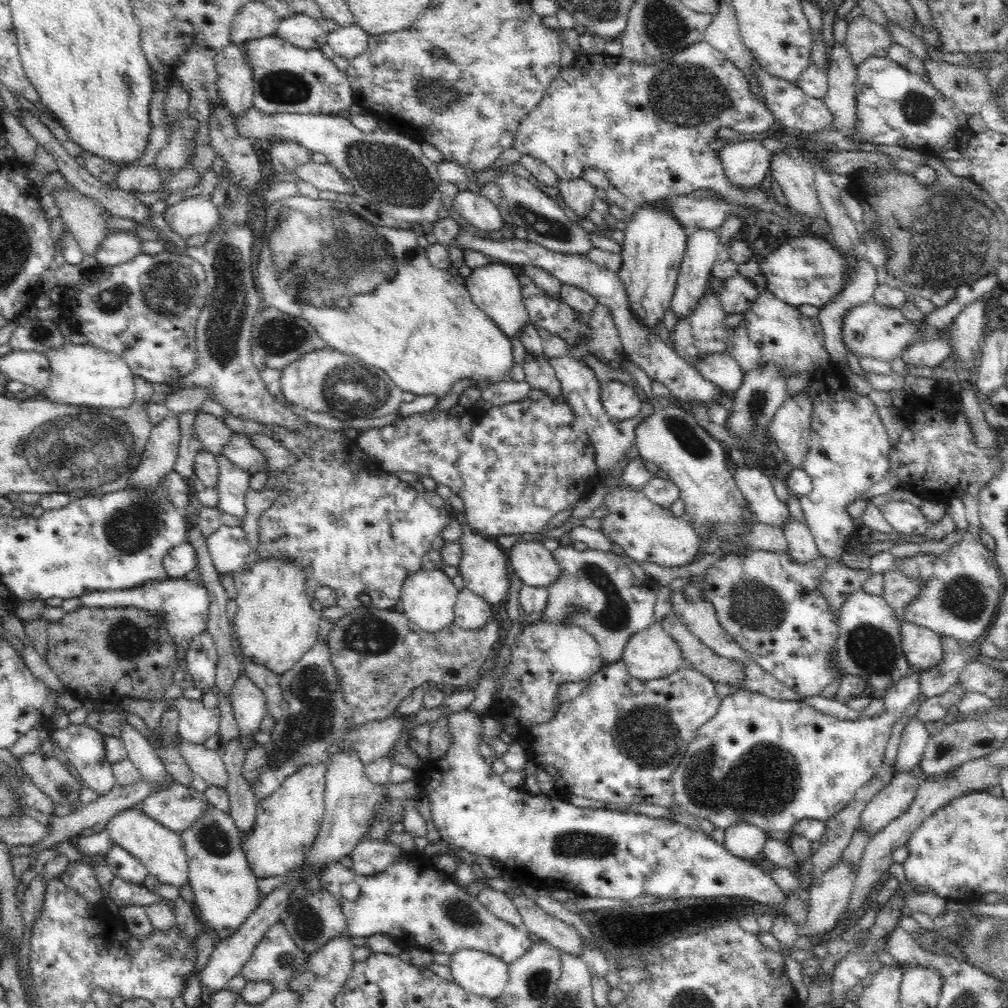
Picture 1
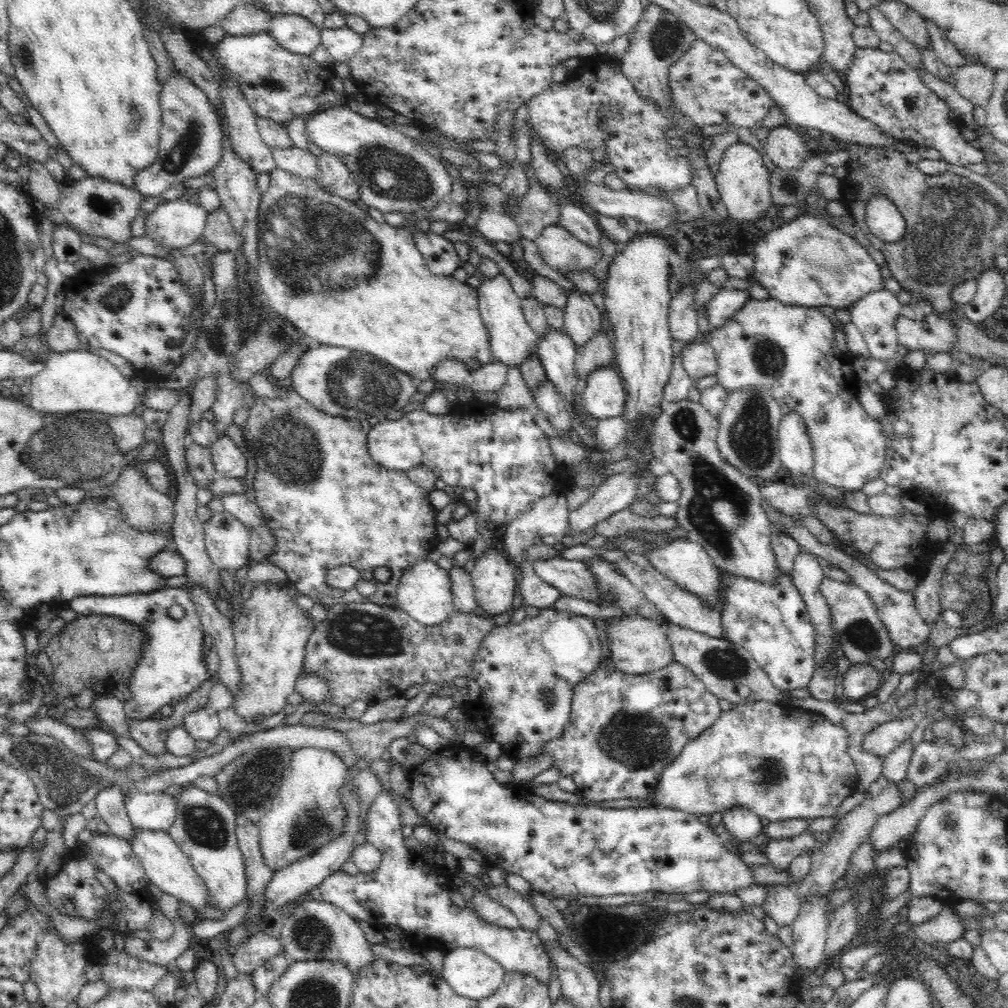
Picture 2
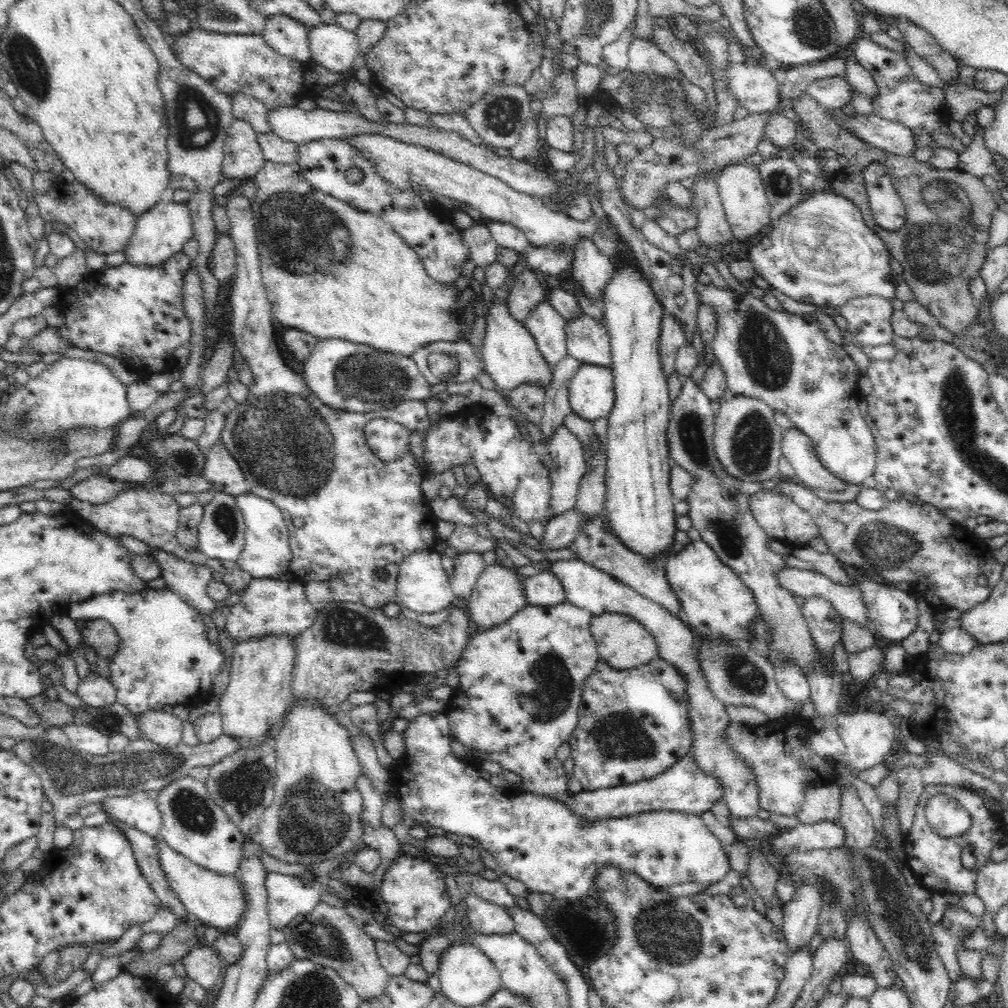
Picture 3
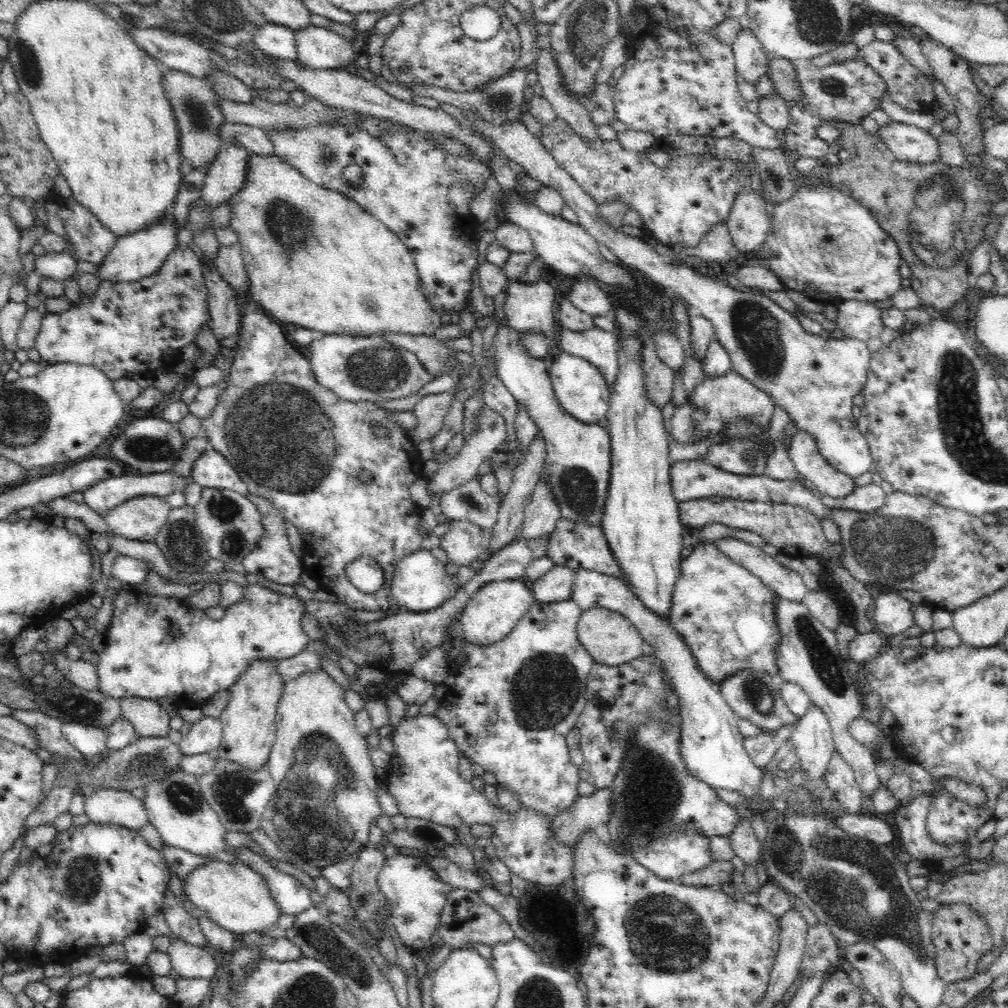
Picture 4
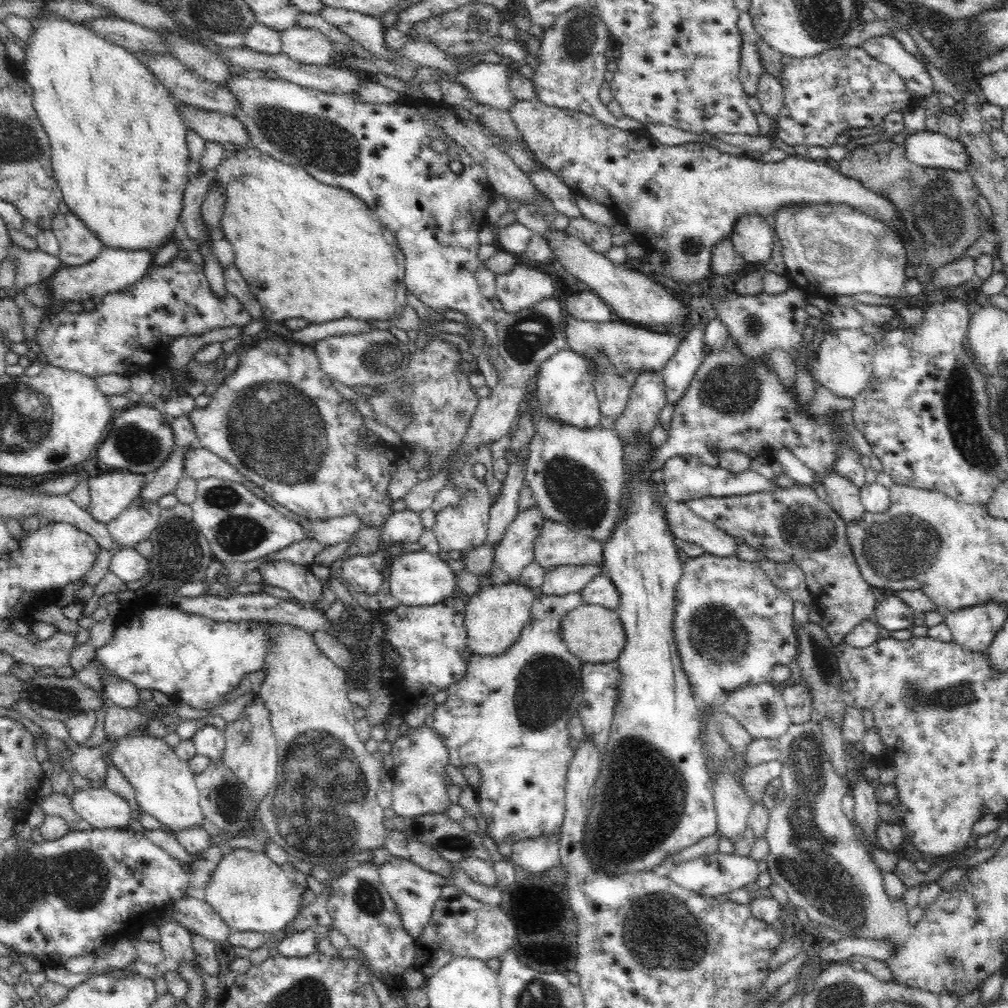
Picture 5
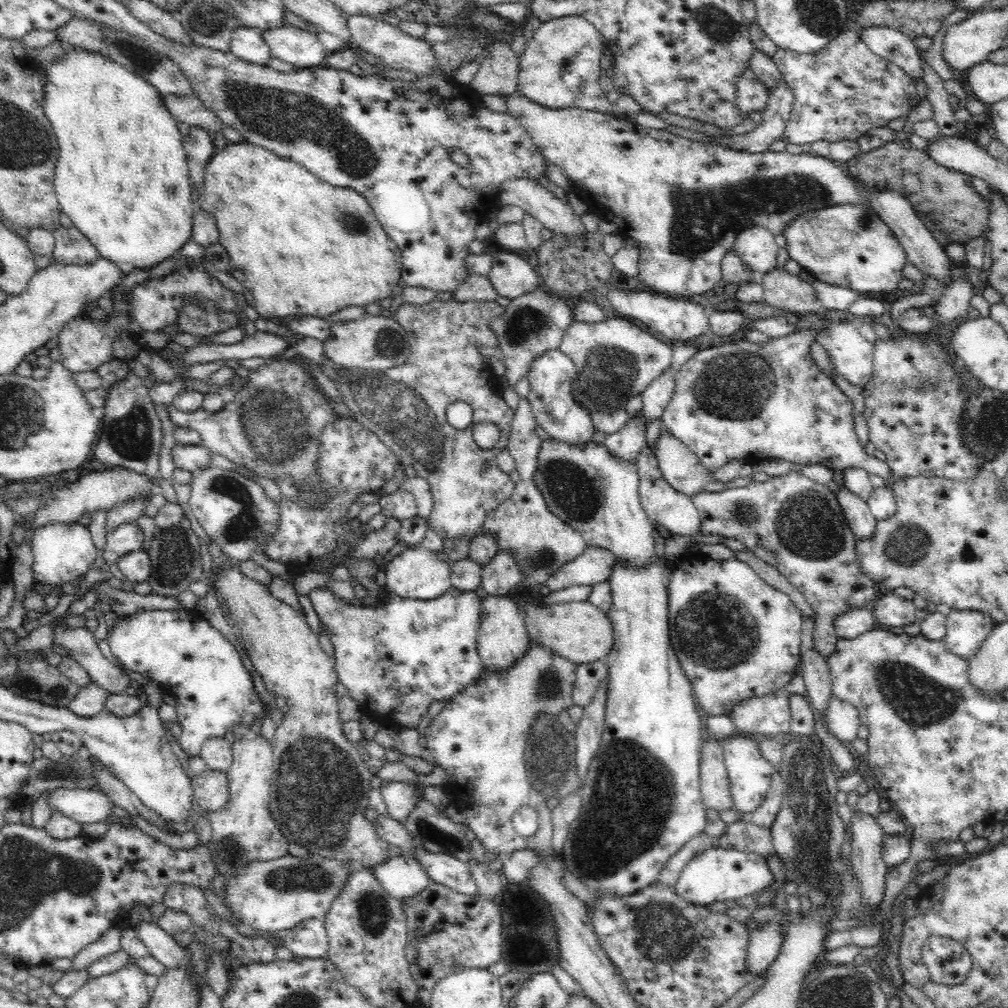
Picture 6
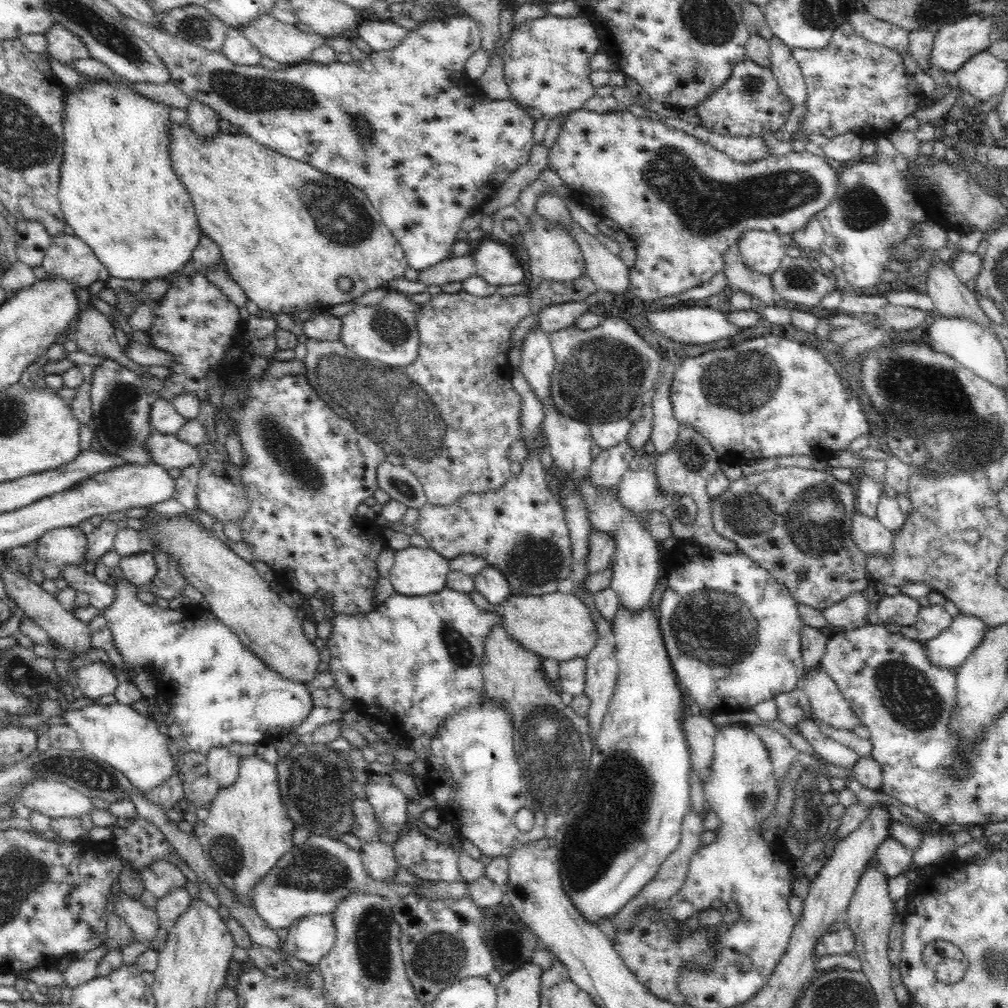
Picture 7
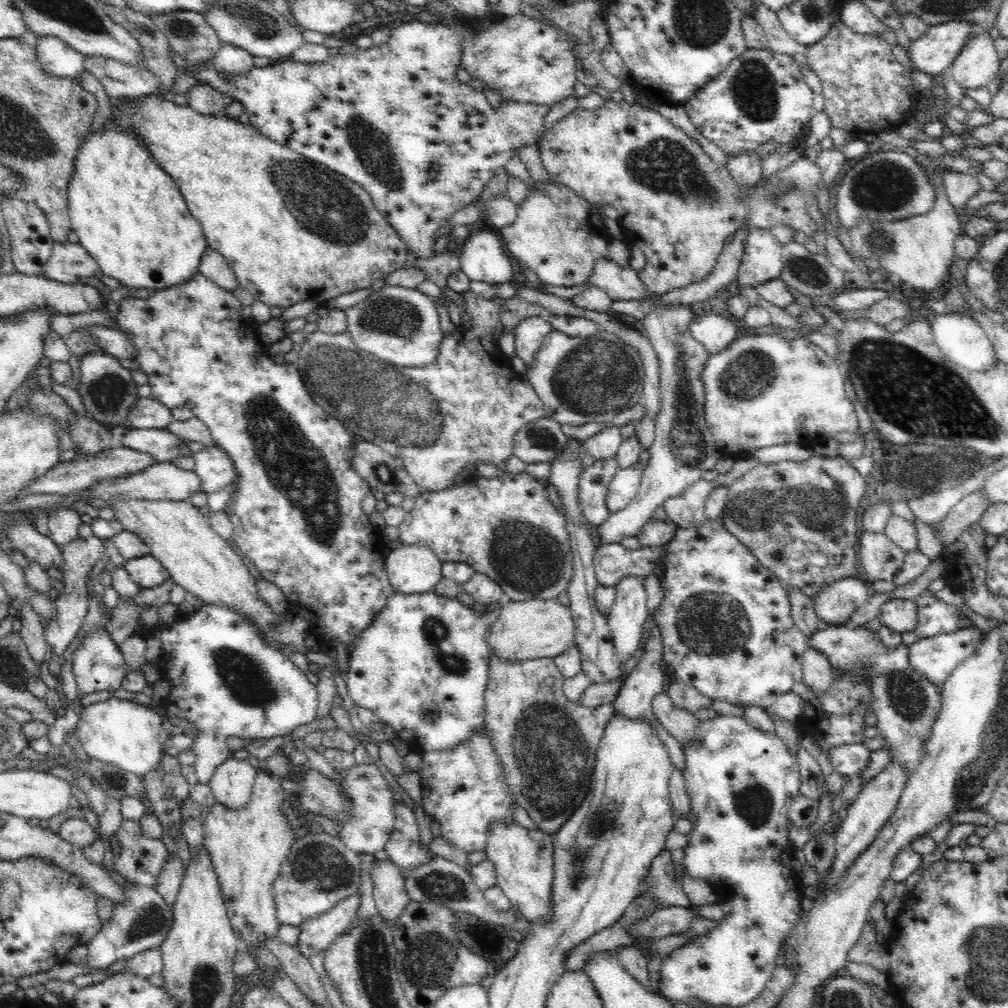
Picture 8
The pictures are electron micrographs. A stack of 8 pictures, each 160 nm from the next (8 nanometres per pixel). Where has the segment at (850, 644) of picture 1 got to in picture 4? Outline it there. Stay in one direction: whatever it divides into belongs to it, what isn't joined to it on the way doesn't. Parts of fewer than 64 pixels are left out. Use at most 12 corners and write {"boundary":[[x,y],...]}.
{"boundary":[[734,538],[714,545],[778,597],[802,603],[804,579],[762,549]]}

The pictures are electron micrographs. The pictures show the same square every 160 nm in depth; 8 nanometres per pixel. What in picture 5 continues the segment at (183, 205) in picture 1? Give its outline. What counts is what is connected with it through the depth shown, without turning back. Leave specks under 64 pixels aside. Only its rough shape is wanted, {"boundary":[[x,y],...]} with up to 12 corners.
{"boundary":[[105,246],[43,283],[59,301],[130,288],[152,268],[152,250]]}

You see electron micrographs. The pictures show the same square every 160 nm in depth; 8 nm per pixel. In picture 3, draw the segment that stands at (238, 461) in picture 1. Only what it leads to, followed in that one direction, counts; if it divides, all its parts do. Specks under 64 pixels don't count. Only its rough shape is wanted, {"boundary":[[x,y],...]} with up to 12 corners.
{"boundary":[[221,440],[205,451],[201,475],[233,496],[250,491]]}

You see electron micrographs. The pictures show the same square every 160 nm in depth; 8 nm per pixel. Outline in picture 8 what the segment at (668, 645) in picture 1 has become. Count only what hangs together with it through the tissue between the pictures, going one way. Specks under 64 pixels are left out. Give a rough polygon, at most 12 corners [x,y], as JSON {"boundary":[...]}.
{"boundary":[[506,599],[487,632],[508,662],[554,659],[575,642],[570,604]]}

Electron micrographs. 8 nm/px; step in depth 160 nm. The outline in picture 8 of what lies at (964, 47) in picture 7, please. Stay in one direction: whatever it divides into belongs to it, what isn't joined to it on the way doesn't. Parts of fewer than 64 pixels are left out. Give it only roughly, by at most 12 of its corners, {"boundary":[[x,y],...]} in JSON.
{"boundary":[[964,20],[930,25],[910,44],[917,70],[940,79],[974,32]]}

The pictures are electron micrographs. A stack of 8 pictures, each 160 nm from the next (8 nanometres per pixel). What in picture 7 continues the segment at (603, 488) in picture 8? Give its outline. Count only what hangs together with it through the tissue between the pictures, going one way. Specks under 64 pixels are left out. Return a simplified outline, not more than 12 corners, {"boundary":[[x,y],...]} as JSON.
{"boundary":[[627,440],[602,449],[589,468],[599,488],[616,486],[636,450]]}

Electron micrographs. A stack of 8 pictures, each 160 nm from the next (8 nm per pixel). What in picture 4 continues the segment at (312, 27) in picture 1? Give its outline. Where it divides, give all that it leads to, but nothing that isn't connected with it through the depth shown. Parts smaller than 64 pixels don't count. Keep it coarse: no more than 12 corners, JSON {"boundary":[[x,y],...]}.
{"boundary":[[267,22],[253,42],[270,57],[298,60],[296,30]]}

